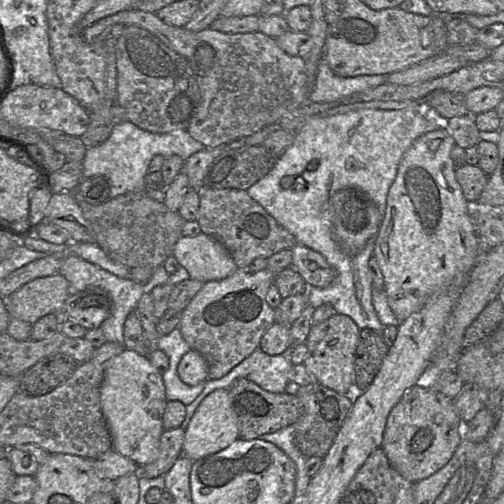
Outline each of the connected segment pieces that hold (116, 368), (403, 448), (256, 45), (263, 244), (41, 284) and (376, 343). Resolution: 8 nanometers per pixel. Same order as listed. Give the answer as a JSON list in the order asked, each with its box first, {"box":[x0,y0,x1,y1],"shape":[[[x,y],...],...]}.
[{"box":[100,349,168,466],"shape":[[[130,349],[108,360],[103,370],[100,405],[113,449],[138,466],[154,462],[159,456],[163,415],[168,402],[162,374],[150,363],[148,356]]]},{"box":[381,384,463,483],"shape":[[[416,384],[404,393],[389,413],[381,449],[404,479],[416,483],[430,477],[449,462],[463,439],[463,427],[453,399],[434,386]]]},{"box":[83,10,309,149],"shape":[[[141,10],[121,11],[100,19],[87,27],[83,39],[88,44],[111,43],[110,32],[115,25],[137,26],[159,38],[189,62],[200,90],[200,102],[191,118],[187,132],[205,148],[214,149],[236,138],[248,137],[264,127],[276,124],[281,118],[309,101],[309,85],[305,61],[282,50],[274,38],[260,31],[223,33],[209,27],[202,31],[189,31],[163,22],[156,13]]]},{"box":[196,189,297,269],"shape":[[[197,189],[199,209],[196,222],[201,232],[219,241],[229,252],[238,269],[246,269],[256,258],[268,259],[297,244],[295,237],[281,226],[246,191],[239,189]]]},{"box":[6,274,69,325],"shape":[[[55,274],[26,283],[6,301],[11,318],[33,325],[48,314],[61,313],[69,296],[69,282],[61,274]]]},{"box":[354,329,389,390],"shape":[[[361,329],[354,356],[355,384],[366,390],[380,370],[389,347],[381,333],[372,329]]]}]

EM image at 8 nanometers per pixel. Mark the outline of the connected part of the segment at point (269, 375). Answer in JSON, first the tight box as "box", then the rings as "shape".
{"box":[182,347,293,430],"shape":[[[291,347],[279,355],[268,355],[257,348],[224,377],[206,380],[201,394],[186,406],[182,429],[185,430],[188,427],[194,412],[206,396],[217,389],[229,389],[238,378],[248,379],[268,392],[285,392],[286,385],[290,381],[289,372],[293,367],[291,354]]]}

